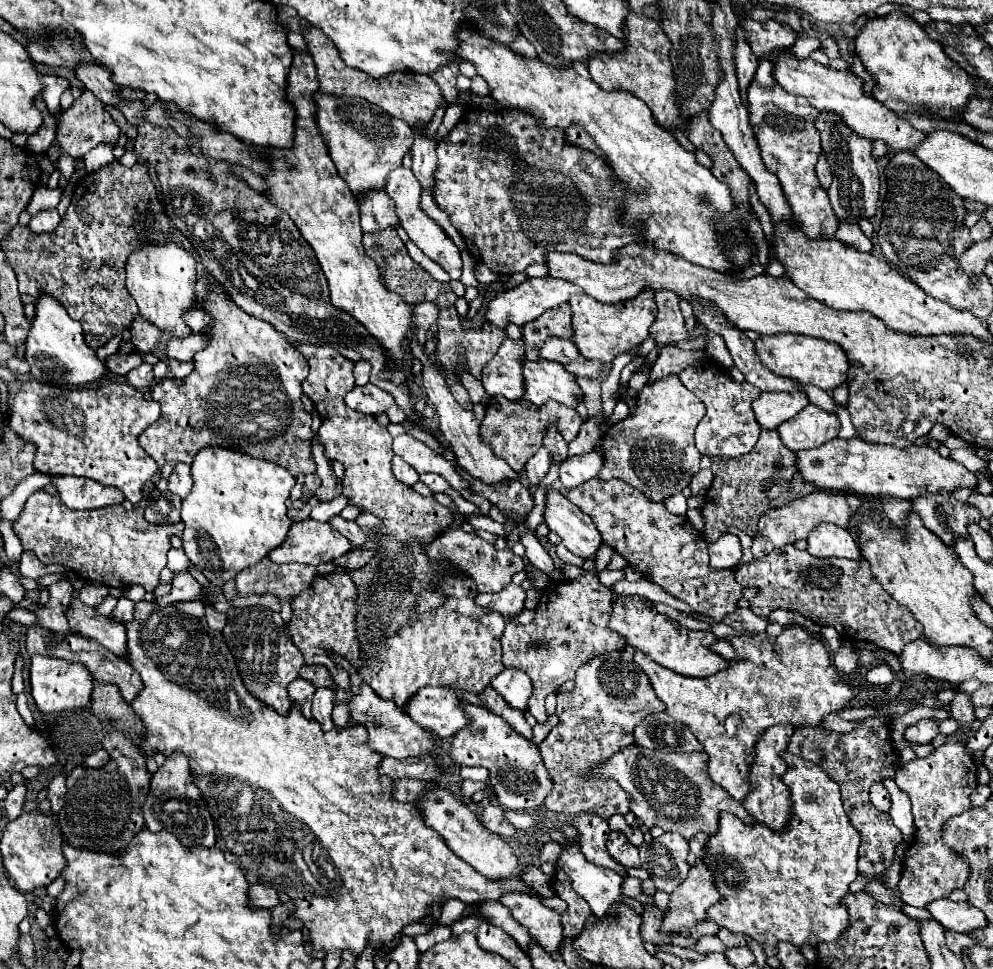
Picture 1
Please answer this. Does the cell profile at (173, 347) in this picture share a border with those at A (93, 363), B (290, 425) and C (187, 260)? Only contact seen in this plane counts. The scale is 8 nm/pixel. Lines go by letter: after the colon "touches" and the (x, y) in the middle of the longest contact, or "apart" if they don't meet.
A: apart
B: touches (201, 348)
C: touches (181, 338)

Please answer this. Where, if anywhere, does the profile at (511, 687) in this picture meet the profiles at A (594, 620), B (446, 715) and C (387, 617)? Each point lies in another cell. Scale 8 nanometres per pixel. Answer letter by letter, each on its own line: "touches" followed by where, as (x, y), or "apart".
A: touches (528, 678)
B: apart
C: touches (496, 675)

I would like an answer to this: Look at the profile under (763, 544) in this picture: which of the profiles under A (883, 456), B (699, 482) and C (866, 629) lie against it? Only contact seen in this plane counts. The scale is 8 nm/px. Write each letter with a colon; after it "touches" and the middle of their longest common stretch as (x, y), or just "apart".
A: touches (839, 491)
B: apart
C: touches (774, 549)

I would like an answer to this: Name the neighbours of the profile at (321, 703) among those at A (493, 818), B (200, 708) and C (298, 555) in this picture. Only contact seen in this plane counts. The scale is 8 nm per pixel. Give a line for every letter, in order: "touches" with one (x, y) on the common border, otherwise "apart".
A: apart
B: touches (321, 726)
C: apart

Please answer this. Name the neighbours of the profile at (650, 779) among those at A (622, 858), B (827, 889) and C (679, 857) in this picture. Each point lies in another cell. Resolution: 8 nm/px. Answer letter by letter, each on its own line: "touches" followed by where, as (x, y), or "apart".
A: apart
B: touches (733, 815)
C: touches (679, 833)

